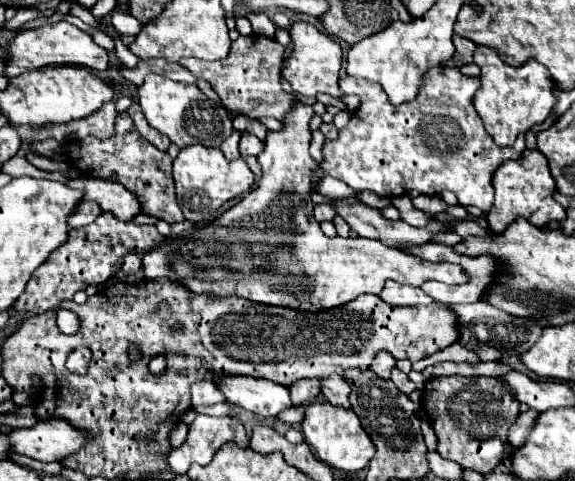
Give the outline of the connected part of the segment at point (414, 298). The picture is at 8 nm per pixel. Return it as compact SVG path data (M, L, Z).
M392 280L386 282L384 290L380 292L380 298L384 302L392 304L392 306L428 306L428 304L434 302L420 288L404 286L404 284L398 284L398 282L392 282Z

